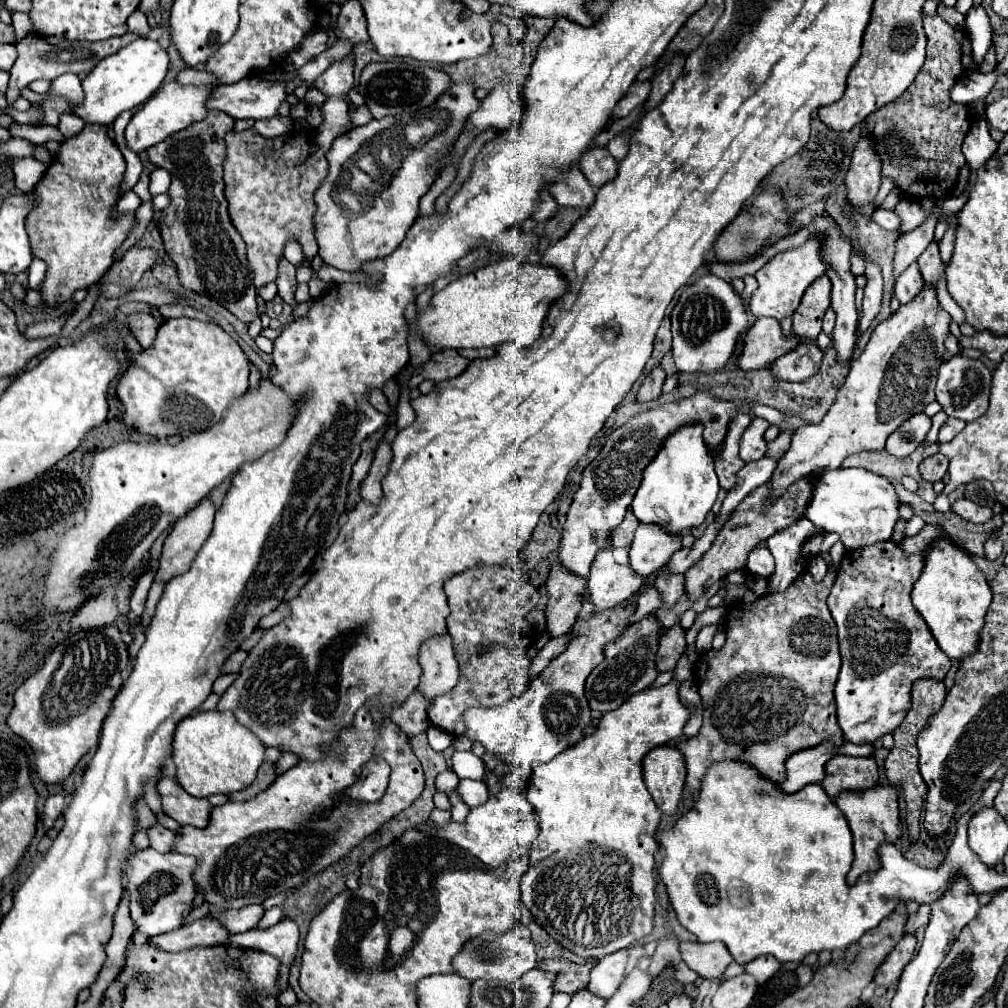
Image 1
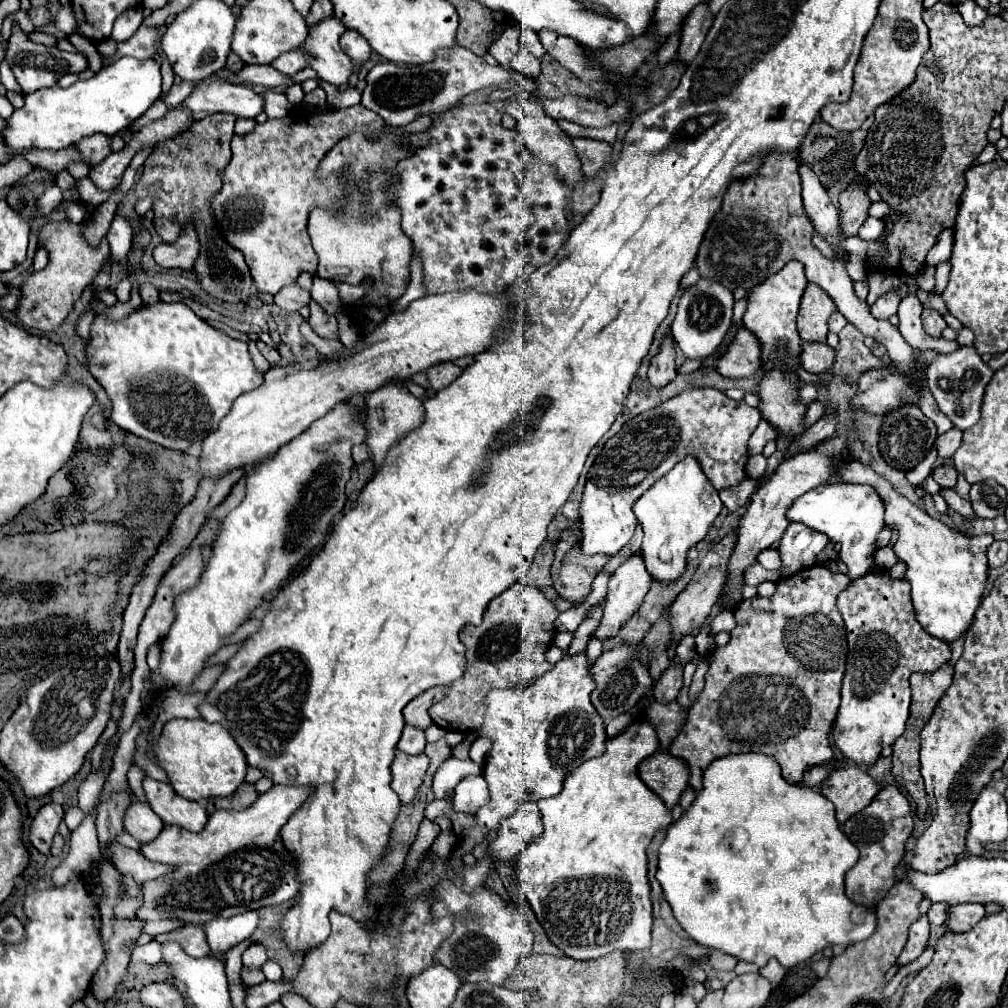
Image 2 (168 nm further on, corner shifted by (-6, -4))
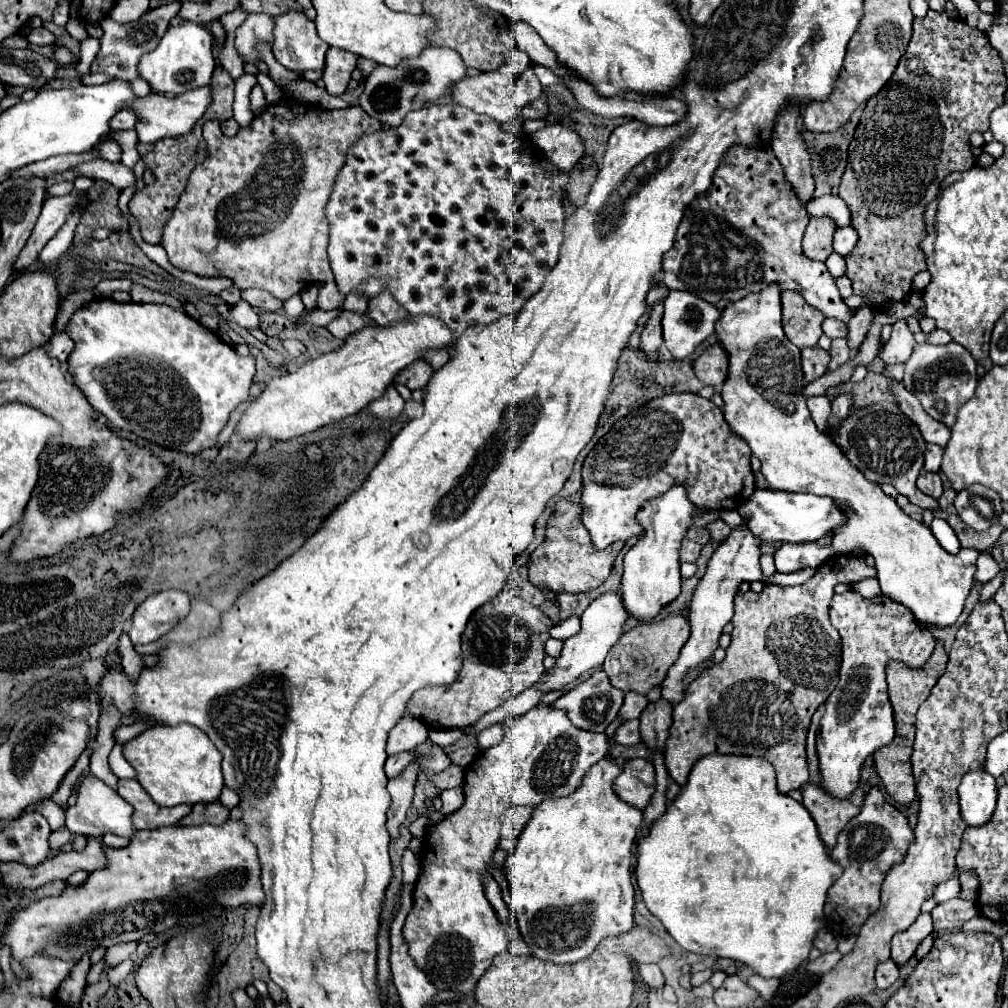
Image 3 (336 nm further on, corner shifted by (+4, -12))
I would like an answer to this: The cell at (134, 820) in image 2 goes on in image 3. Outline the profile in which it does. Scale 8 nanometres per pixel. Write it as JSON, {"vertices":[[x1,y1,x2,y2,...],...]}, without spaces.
{"vertices":[[87,776,79,788,77,794,77,804,73,808,65,810,65,828,71,834,85,834,85,836,103,836,107,832,123,836,123,838,133,838,135,826,133,826,133,806,121,800,117,792,109,792,101,780,93,780]]}

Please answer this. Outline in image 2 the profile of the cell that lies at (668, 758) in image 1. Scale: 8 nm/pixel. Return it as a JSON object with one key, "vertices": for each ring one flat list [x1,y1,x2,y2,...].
{"vertices":[[655,752,639,764,639,778,665,802,667,808,673,808,689,784,689,768,681,758,667,752]]}

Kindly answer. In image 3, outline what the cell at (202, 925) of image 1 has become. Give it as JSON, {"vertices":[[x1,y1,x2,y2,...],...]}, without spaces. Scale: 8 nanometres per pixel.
{"vertices":[[123,960,121,964,117,964,115,968,109,970,109,982,111,984,119,984,121,980,127,978,127,974,131,974,133,968,135,968,135,962,133,960]]}

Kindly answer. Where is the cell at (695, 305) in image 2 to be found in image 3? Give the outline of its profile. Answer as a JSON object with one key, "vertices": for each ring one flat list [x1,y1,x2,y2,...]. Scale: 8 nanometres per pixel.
{"vertices":[[671,290,671,294,665,298,665,314,663,314,663,340,669,352,675,360,683,360,689,356,701,342,707,340,715,332,715,324,721,318,721,312,709,304,707,300,695,296,693,292,679,292]]}

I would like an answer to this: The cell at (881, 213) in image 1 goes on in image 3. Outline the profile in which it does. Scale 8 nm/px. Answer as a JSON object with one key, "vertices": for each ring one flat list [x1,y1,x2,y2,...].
{"vertices":[[845,226,845,228,837,228,833,238,833,248,837,254,849,256,849,252,853,252,857,242,859,242,859,234,851,226]]}

